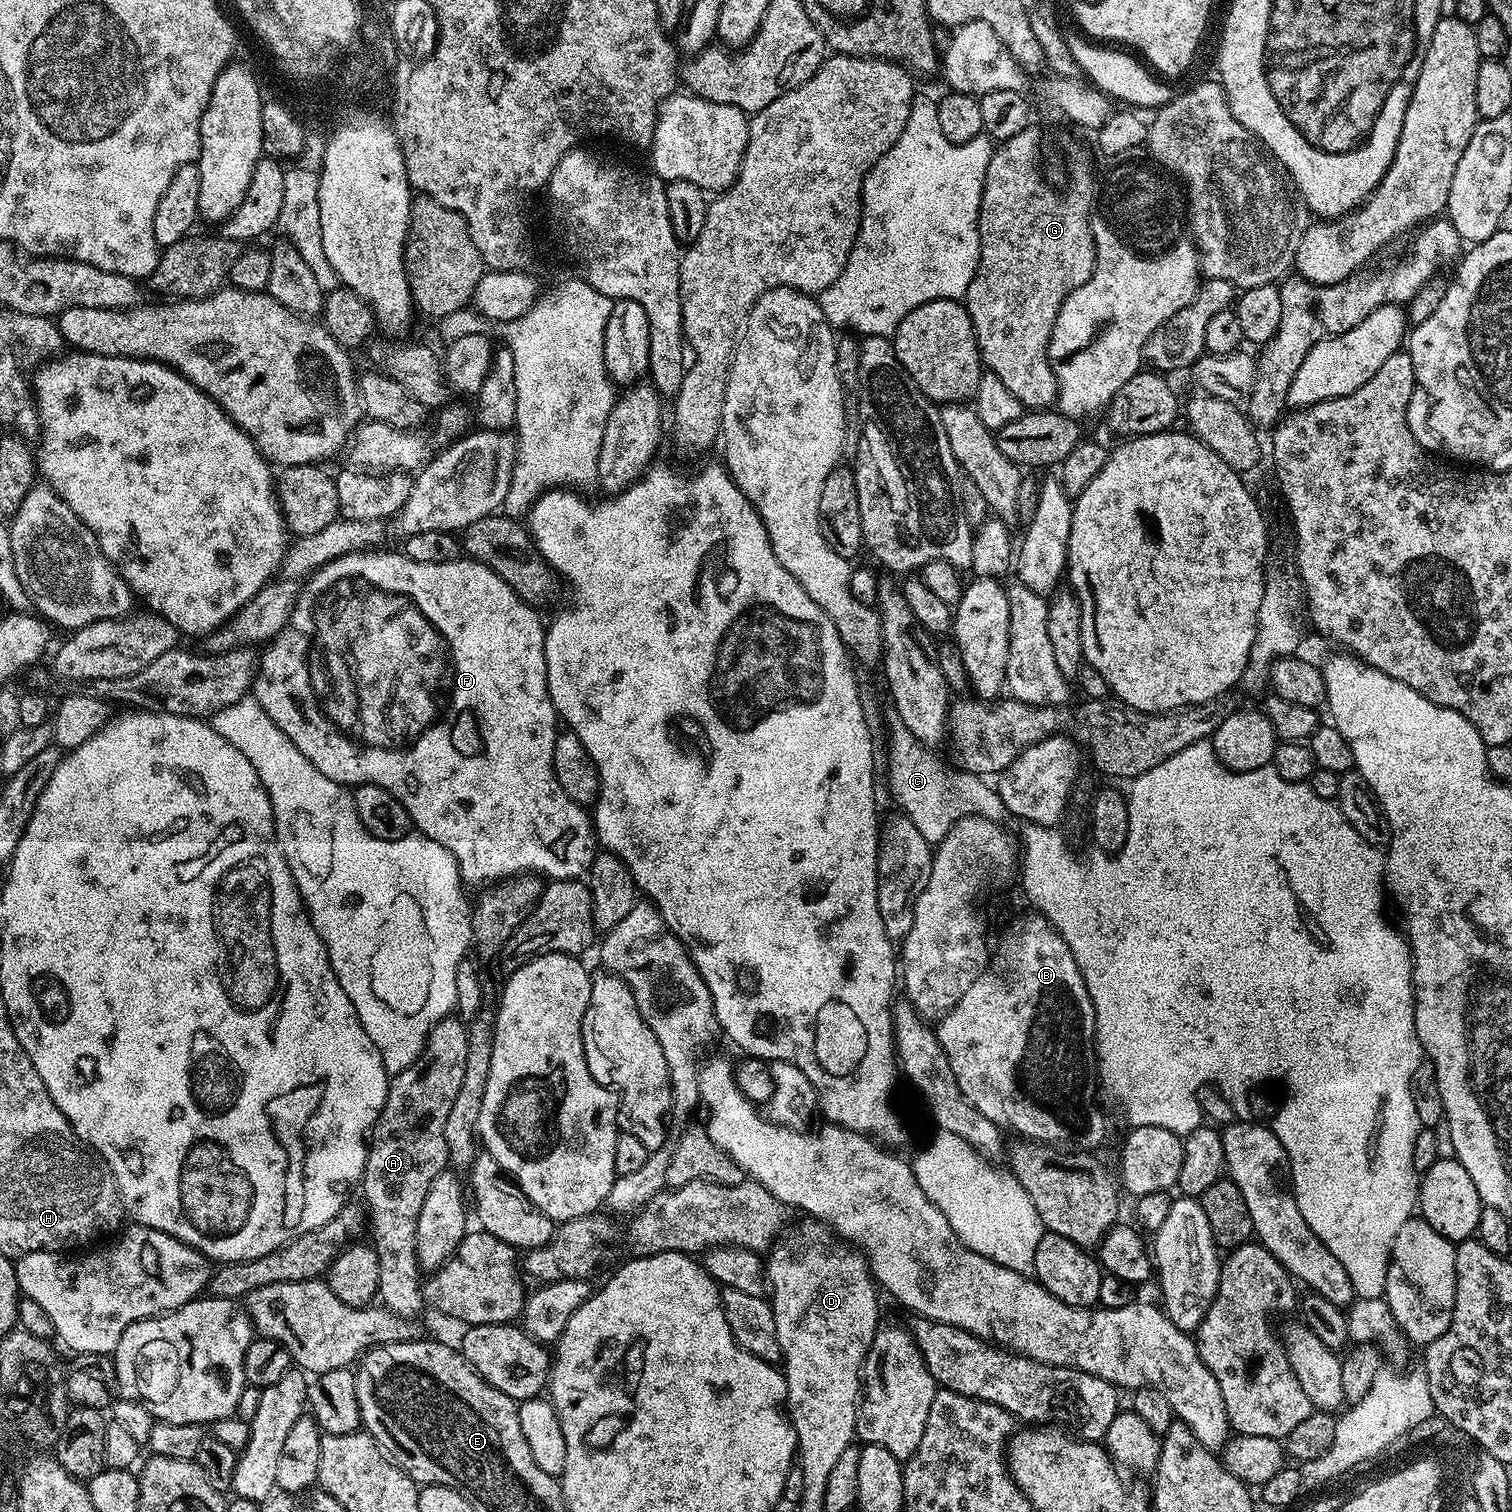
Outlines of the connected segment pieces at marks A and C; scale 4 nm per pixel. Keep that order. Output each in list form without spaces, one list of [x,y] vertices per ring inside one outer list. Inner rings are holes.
[[[452,1014],[433,1026],[416,1061],[391,1077],[386,1102],[366,1144],[368,1157],[358,1188],[364,1191],[370,1232],[372,1228],[370,1243],[378,1258],[378,1300],[404,1320],[415,1321],[416,1315],[426,1308],[420,1281],[422,1269],[416,1257],[418,1214],[422,1202],[426,1202],[430,1182],[449,1167],[444,1134],[446,1114],[450,1114],[450,1106],[454,1106],[454,1098],[462,1087],[467,1037],[465,1021]]]
[[[889,715],[888,788],[900,803],[899,811],[908,817],[928,844],[941,844],[953,824],[964,816],[984,816],[997,822],[1009,819],[1002,798],[985,777],[963,770],[947,772],[931,752],[929,747],[914,738],[914,734],[910,734],[910,730],[906,730],[902,718]]]

